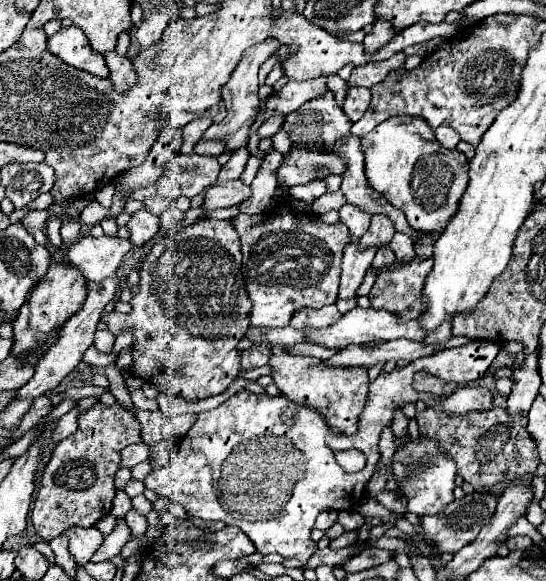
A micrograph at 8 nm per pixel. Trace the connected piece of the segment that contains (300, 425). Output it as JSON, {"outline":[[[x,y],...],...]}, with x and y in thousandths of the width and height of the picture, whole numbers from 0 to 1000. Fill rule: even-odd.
{"outline":[[[866,585],[863,592],[830,602],[822,599],[793,613],[764,616],[738,633],[723,633],[720,640],[698,640],[676,661],[676,685],[661,709],[658,740],[650,747],[628,747],[610,740],[595,726],[592,713],[555,695],[544,695],[522,682],[493,685],[493,678],[460,678],[452,671],[438,671],[401,702],[364,713],[361,726],[332,757],[324,778],[313,781],[310,799],[280,809],[266,823],[266,836],[284,850],[332,867],[357,892],[441,909],[478,954],[504,950],[518,960],[566,964],[581,947],[581,936],[570,929],[570,912],[577,905],[581,888],[592,878],[625,881],[650,874],[665,857],[668,833],[676,830],[694,795],[694,750],[709,733],[716,733],[723,706],[734,706],[742,695],[760,695],[767,688],[775,688],[782,702],[797,702],[800,709],[811,709],[819,716],[896,709],[903,702],[903,675],[892,668],[855,668],[852,661],[844,661],[822,685],[800,688],[789,678],[756,671],[756,644],[775,637],[811,654],[866,657],[870,651],[881,651],[892,640],[914,602],[914,592],[892,585]],[[471,750],[522,750],[522,757],[529,757],[529,764],[537,764],[537,771],[551,778],[551,792],[544,792],[544,819],[522,819],[522,833],[529,833],[529,840],[515,840],[515,847],[522,847],[522,867],[515,867],[507,881],[493,881],[493,888],[471,888],[471,895],[456,895],[456,888],[441,888],[441,881],[427,881],[427,874],[412,867],[412,854],[397,847],[397,833],[405,833],[405,806],[412,806],[412,792],[427,785],[427,771],[434,771],[434,764],[449,764],[449,757],[471,757]],[[639,771],[654,771],[672,785],[672,802],[658,816],[636,816],[614,795],[614,778]]]}

